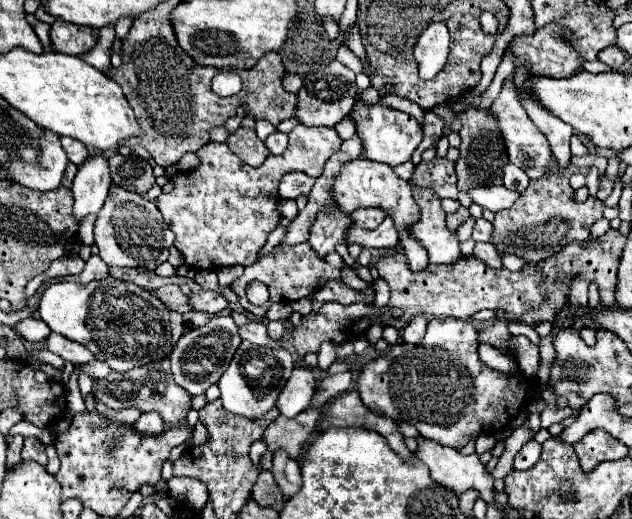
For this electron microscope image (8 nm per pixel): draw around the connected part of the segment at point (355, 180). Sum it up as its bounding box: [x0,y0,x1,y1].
[333,158,429,272]

